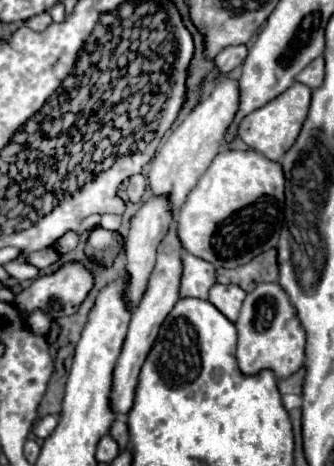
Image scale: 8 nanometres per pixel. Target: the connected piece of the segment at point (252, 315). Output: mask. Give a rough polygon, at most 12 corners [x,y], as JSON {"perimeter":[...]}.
{"perimeter":[[286,290],[246,294],[236,360],[288,378],[304,364],[306,334]]}

